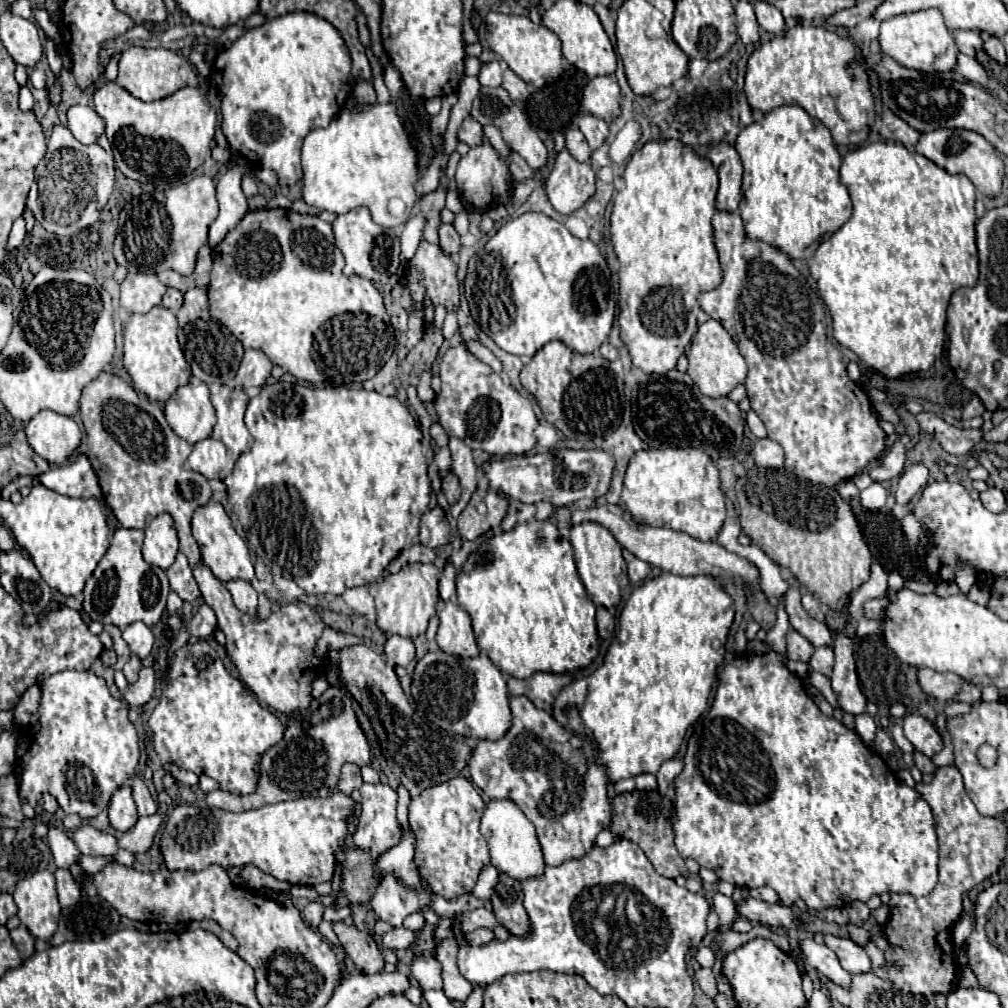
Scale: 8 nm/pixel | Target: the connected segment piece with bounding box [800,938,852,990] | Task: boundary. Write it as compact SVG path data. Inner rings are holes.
M806 938L800 942L800 948L802 952L806 954L810 966L814 966L820 974L824 974L826 978L830 978L834 984L850 990L850 980L852 980L852 974L846 972L840 962L838 962L838 956L824 944L816 944L814 940Z

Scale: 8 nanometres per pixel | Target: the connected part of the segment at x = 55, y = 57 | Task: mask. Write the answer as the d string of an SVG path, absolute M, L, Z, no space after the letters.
M46 38L44 48L46 48L46 58L48 58L48 62L50 62L50 68L55 78L59 79L62 72L62 58L60 58L60 54L58 54L58 50L56 50L56 44L54 44L50 38Z

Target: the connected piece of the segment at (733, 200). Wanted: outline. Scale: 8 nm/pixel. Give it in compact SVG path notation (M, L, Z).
M728 142L712 144L704 158L708 158L720 176L720 188L716 198L716 208L726 212L736 212L742 198L742 162L734 146Z

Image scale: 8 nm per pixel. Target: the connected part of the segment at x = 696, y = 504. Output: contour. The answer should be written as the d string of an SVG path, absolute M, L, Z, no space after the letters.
M658 448L636 452L624 476L622 504L638 524L680 530L696 540L718 540L726 520L718 468L702 450Z

